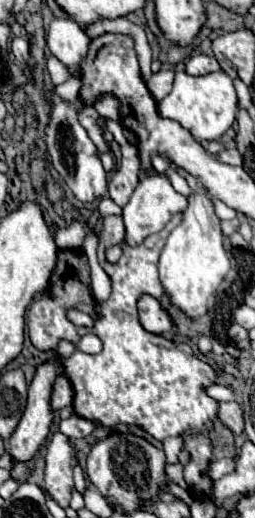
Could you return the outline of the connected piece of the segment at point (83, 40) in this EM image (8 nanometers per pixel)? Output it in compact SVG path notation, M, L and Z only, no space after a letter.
M57 18L47 30L47 46L69 70L71 76L81 74L81 62L89 50L89 36L69 18Z

